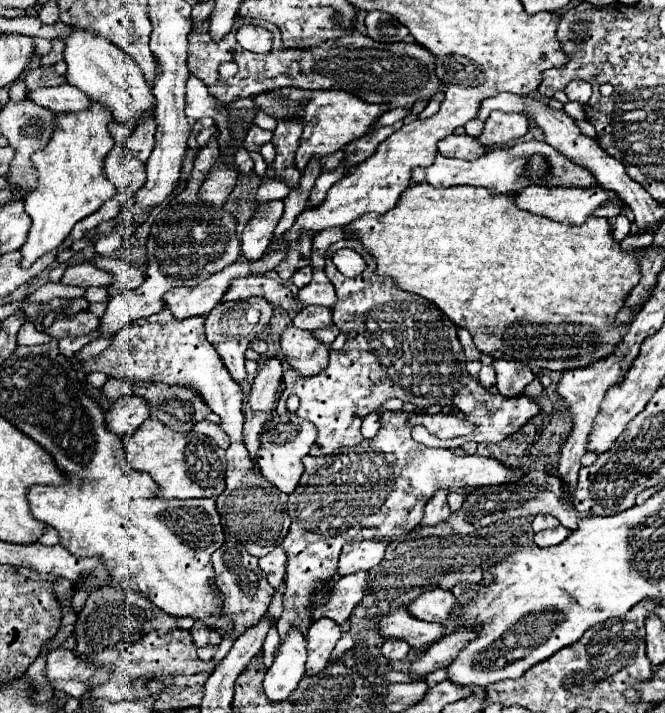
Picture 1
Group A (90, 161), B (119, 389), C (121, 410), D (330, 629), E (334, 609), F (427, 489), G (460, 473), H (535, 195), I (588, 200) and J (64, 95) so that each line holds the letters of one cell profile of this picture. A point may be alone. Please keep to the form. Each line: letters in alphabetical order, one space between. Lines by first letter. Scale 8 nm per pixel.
A
B
C
D
E
F G
H I
J

